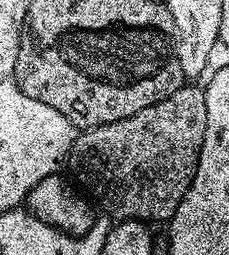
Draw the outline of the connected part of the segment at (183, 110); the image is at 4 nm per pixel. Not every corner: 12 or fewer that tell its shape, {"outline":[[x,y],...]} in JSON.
{"outline":[[205,93],[80,130],[69,164],[112,220],[169,221]]}

